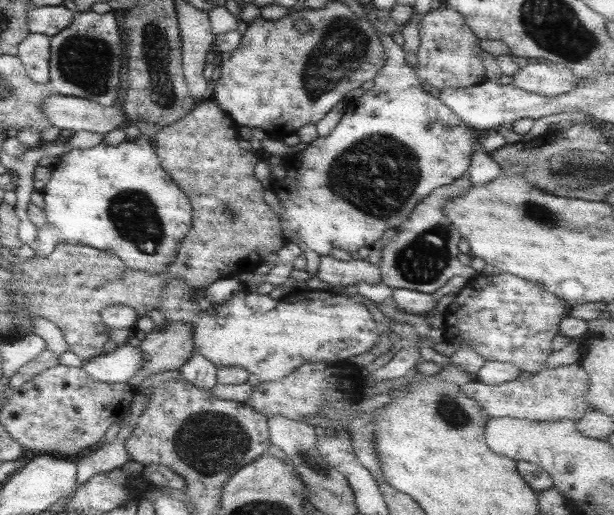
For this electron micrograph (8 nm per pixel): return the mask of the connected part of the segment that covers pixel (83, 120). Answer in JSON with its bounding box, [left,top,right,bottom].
[39,94,126,134]

